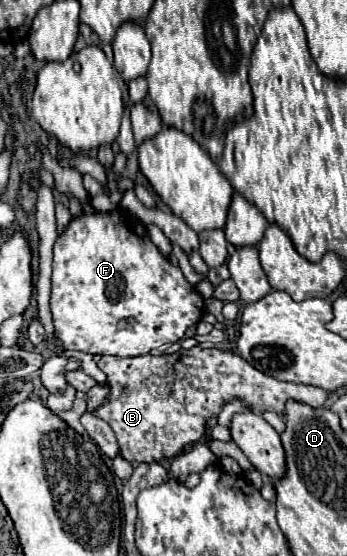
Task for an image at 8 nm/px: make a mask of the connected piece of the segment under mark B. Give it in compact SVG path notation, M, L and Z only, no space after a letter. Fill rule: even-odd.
M217 347L203 349L179 349L173 355L153 357L101 357L99 369L113 379L109 383L107 401L93 409L97 417L107 421L121 445L121 457L129 463L149 463L177 457L189 445L201 441L205 423L217 417L221 409L233 401L243 401L251 411L273 411L285 415L285 403L289 399L307 403L311 407L323 407L329 393L313 385L297 385L273 379L249 365L241 355L233 351L219 351Z

